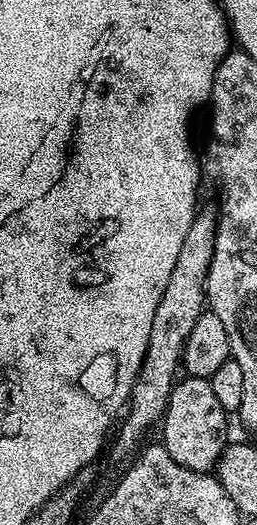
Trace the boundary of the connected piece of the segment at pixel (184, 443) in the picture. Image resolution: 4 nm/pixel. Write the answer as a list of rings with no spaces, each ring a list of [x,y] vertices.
[[[179,378],[174,388],[170,390],[168,405],[162,415],[161,446],[166,448],[172,461],[184,465],[184,469],[213,472],[218,466],[222,448],[228,443],[226,419],[228,419],[228,413],[220,405],[209,379]]]

